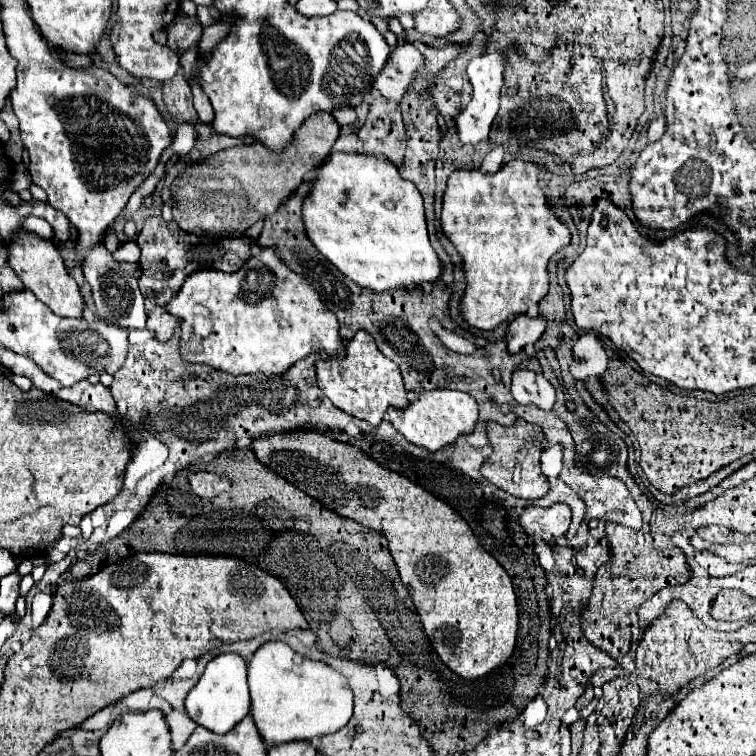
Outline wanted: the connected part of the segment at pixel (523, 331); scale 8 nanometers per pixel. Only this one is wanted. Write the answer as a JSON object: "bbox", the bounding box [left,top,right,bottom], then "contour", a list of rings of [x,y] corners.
{"bbox":[506,314,546,354],"contour":[[[528,314],[524,316],[516,316],[508,330],[506,330],[506,342],[508,342],[508,352],[516,354],[520,352],[526,344],[534,344],[542,332],[546,330],[546,318],[542,316],[534,316],[530,318]]]}

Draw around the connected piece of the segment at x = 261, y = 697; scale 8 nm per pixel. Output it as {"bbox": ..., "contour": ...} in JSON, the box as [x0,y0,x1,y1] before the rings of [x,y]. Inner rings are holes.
{"bbox":[248,640,354,746],"contour":[[[270,640],[254,652],[252,662],[248,664],[248,686],[250,686],[250,698],[252,698],[250,714],[256,722],[260,736],[264,738],[264,742],[268,746],[284,744],[284,742],[292,742],[292,740],[312,740],[316,736],[332,734],[332,732],[338,732],[340,728],[344,728],[348,724],[348,720],[352,718],[352,698],[354,696],[352,696],[352,690],[348,688],[348,680],[344,680],[344,676],[340,672],[336,672],[334,668],[330,668],[328,664],[324,664],[320,660],[302,656],[298,662],[296,656],[298,654],[292,652],[292,648],[288,648],[288,644]]]}

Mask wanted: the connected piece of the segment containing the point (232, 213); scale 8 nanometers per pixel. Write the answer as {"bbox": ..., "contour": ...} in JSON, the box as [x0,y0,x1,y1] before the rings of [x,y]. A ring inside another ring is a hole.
{"bbox":[172,112,340,236],"contour":[[[318,112],[318,114],[312,114],[302,124],[302,128],[296,132],[292,144],[278,156],[262,144],[236,146],[236,148],[228,148],[224,152],[210,156],[206,162],[212,164],[212,168],[200,168],[202,174],[180,174],[172,182],[172,214],[174,214],[174,220],[178,222],[178,226],[182,230],[196,232],[202,236],[242,236],[242,234],[246,234],[246,230],[252,224],[256,224],[258,218],[266,218],[272,212],[276,212],[276,208],[288,196],[292,196],[292,192],[310,174],[314,174],[316,168],[320,168],[324,164],[324,160],[328,158],[338,134],[340,134],[340,126],[334,120],[334,116],[326,114],[326,112]]]}

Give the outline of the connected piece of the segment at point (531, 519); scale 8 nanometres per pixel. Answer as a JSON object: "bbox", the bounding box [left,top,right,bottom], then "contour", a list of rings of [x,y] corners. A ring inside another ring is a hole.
{"bbox":[520,504,570,542],"contour":[[[554,504],[548,508],[526,506],[520,516],[520,526],[528,536],[546,542],[554,542],[554,538],[566,534],[570,524],[570,508],[566,504]]]}

